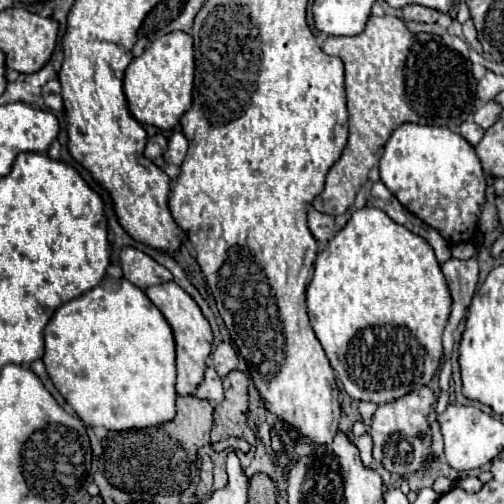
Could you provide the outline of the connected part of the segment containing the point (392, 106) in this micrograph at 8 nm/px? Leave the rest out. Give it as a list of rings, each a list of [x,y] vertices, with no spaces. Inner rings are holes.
[[[370,16],[366,28],[358,36],[328,36],[322,44],[326,54],[338,56],[346,68],[346,98],[348,98],[348,146],[344,148],[340,160],[326,174],[326,186],[322,194],[314,200],[314,208],[318,212],[340,216],[352,204],[366,182],[366,174],[372,166],[378,164],[384,144],[390,134],[404,122],[428,124],[428,126],[448,126],[458,132],[458,126],[468,120],[472,112],[472,104],[476,100],[476,80],[468,68],[468,62],[452,48],[448,48],[442,36],[436,34],[412,34],[406,24],[396,16]]]

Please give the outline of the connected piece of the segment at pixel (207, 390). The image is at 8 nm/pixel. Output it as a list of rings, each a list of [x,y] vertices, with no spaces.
[[[212,366],[206,368],[206,374],[204,374],[204,380],[202,380],[202,386],[198,386],[198,392],[196,392],[198,398],[204,398],[204,400],[212,400],[214,404],[220,404],[224,400],[224,388],[222,388],[222,378],[216,374],[216,370]]]

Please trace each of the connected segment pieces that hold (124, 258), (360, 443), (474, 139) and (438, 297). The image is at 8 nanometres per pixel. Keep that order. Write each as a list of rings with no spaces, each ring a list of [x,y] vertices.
[[[132,246],[124,248],[120,254],[120,262],[122,262],[124,278],[142,290],[172,280],[172,274],[162,264],[158,264],[138,248]]]
[[[366,432],[366,434],[358,436],[358,438],[354,438],[354,444],[360,448],[360,456],[362,456],[364,464],[370,466],[372,464],[372,438],[370,438],[370,434]]]
[[[468,120],[468,122],[464,122],[464,124],[460,126],[460,134],[462,134],[472,146],[476,146],[476,144],[480,142],[482,134],[484,134],[484,128],[480,128],[476,122]]]
[[[364,206],[362,210],[356,210],[352,214],[352,218],[348,220],[348,224],[330,240],[328,248],[318,254],[316,264],[314,264],[314,278],[312,278],[312,282],[308,286],[308,292],[306,292],[306,302],[308,302],[308,316],[310,316],[314,332],[316,332],[316,338],[320,340],[322,348],[326,350],[326,356],[328,356],[334,372],[338,374],[344,390],[352,398],[356,398],[356,400],[374,402],[374,404],[394,402],[394,400],[410,394],[412,390],[418,390],[418,388],[426,386],[432,380],[434,372],[440,368],[440,360],[442,360],[442,334],[444,334],[444,328],[448,324],[448,316],[450,316],[450,310],[452,310],[452,296],[450,296],[446,278],[444,278],[444,274],[440,270],[440,264],[438,264],[430,244],[422,236],[412,234],[404,226],[396,224],[394,220],[390,220],[388,214],[384,214],[378,208]]]

